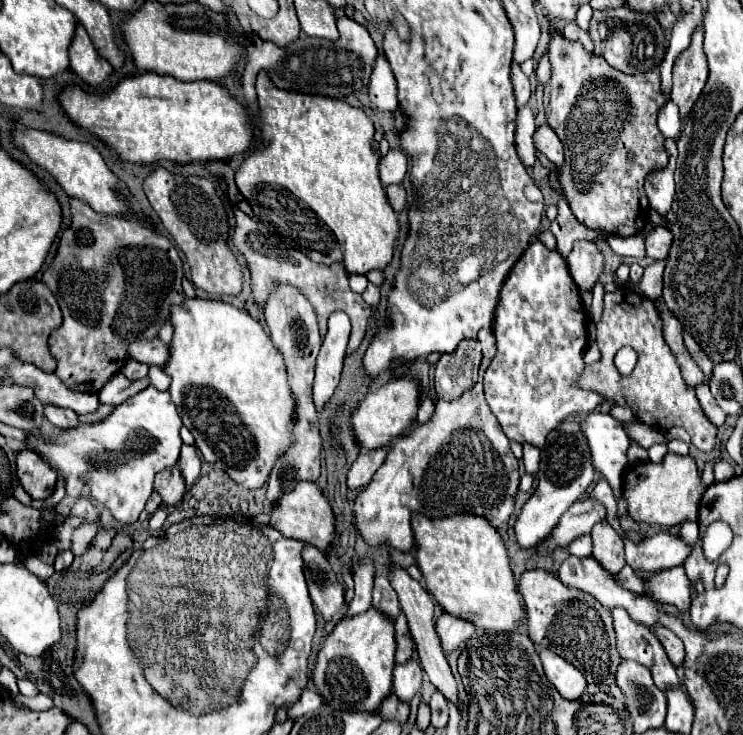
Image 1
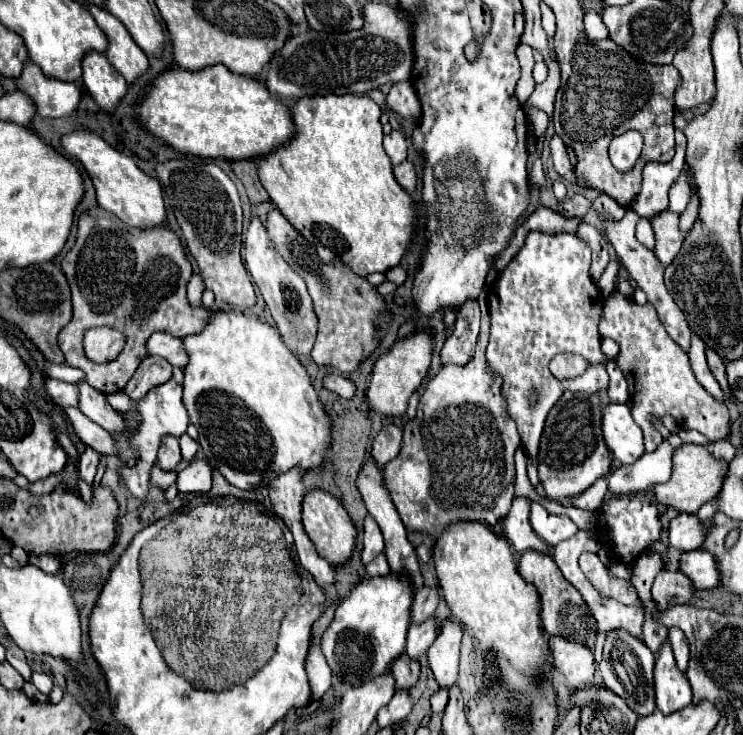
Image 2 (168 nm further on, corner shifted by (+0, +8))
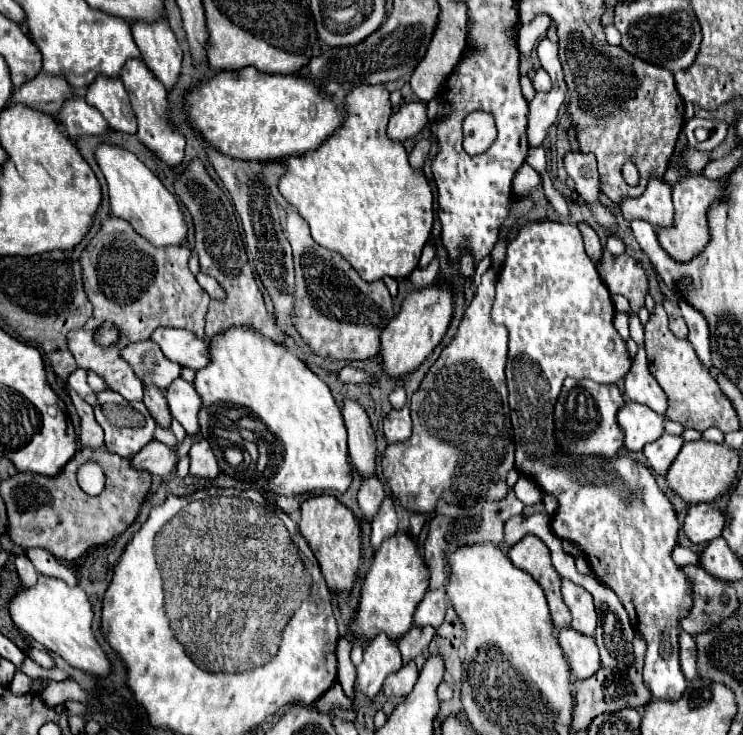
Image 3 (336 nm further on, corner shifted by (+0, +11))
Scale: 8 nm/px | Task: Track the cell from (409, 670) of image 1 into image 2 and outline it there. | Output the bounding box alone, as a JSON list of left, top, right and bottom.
[406,614,438,658]

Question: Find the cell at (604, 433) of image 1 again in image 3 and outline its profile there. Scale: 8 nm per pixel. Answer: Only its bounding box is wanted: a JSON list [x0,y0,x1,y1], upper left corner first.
[618,401,664,453]

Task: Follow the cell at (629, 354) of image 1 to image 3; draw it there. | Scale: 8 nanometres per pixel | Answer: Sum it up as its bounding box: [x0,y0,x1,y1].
[614,312,629,341]

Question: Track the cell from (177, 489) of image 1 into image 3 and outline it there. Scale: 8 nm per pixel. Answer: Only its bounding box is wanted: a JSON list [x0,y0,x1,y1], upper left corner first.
[142,387,172,429]

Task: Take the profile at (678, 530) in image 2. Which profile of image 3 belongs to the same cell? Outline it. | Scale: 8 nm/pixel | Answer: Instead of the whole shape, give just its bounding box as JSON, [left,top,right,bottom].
[684,503,724,543]

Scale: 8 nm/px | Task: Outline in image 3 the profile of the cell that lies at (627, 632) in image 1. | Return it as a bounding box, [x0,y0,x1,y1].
[562,579,596,635]

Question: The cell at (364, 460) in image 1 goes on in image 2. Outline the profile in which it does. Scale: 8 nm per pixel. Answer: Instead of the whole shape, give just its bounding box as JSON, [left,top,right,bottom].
[370,424,402,464]

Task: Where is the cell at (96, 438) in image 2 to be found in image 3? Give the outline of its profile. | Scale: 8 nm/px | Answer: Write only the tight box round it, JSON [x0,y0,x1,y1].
[130,441,176,475]

